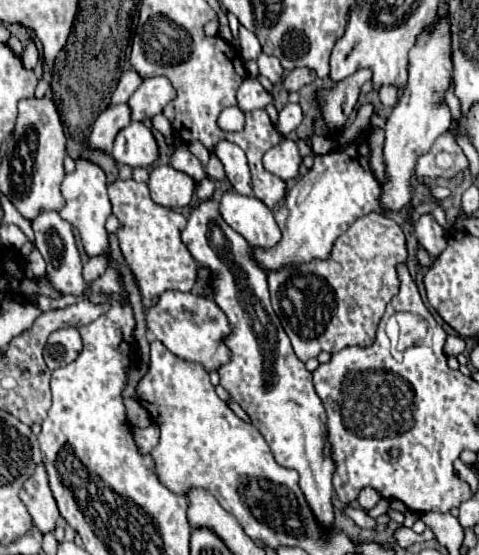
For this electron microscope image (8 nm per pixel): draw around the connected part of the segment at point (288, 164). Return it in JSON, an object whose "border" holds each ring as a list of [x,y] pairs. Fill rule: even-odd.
{"border":[[[284,139],[264,155],[264,167],[266,171],[274,173],[282,181],[292,181],[300,175],[300,155],[298,155],[298,145],[290,139]]]}

